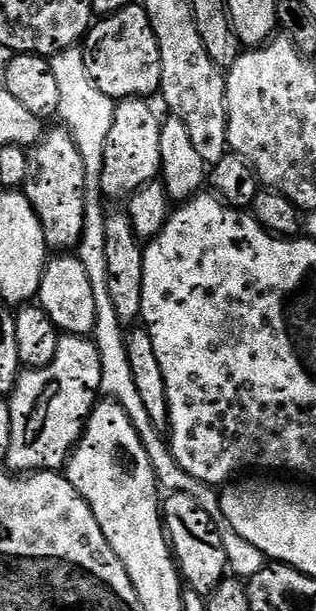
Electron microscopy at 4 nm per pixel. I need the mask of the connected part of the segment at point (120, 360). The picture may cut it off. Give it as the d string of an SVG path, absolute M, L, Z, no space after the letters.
M80 47L68 48L55 54L49 60L49 65L51 74L55 74L55 83L59 86L57 116L60 123L68 128L75 146L79 146L79 158L83 158L85 167L85 221L79 255L87 270L87 278L91 278L91 290L95 290L97 325L93 327L92 339L97 342L99 358L103 362L101 392L109 395L106 397L112 403L123 406L127 418L131 418L131 426L135 426L143 442L143 450L147 450L147 458L151 458L151 470L155 470L158 485L166 493L182 492L195 498L195 502L199 502L199 506L203 506L203 510L207 510L207 514L211 514L213 520L220 521L222 519L220 495L210 485L201 484L195 478L191 478L191 474L187 474L187 470L183 470L183 466L175 462L168 439L160 429L157 429L155 422L151 422L147 414L147 405L142 402L139 390L135 386L135 374L131 374L131 362L125 345L127 332L115 314L115 306L111 306L111 294L107 294L107 257L103 234L107 208L101 205L101 200L103 201L101 171L103 170L103 146L107 146L107 134L111 134L117 104L111 98L107 98L107 94L103 94L103 90L99 90L95 82L91 82L87 74L85 54Z

